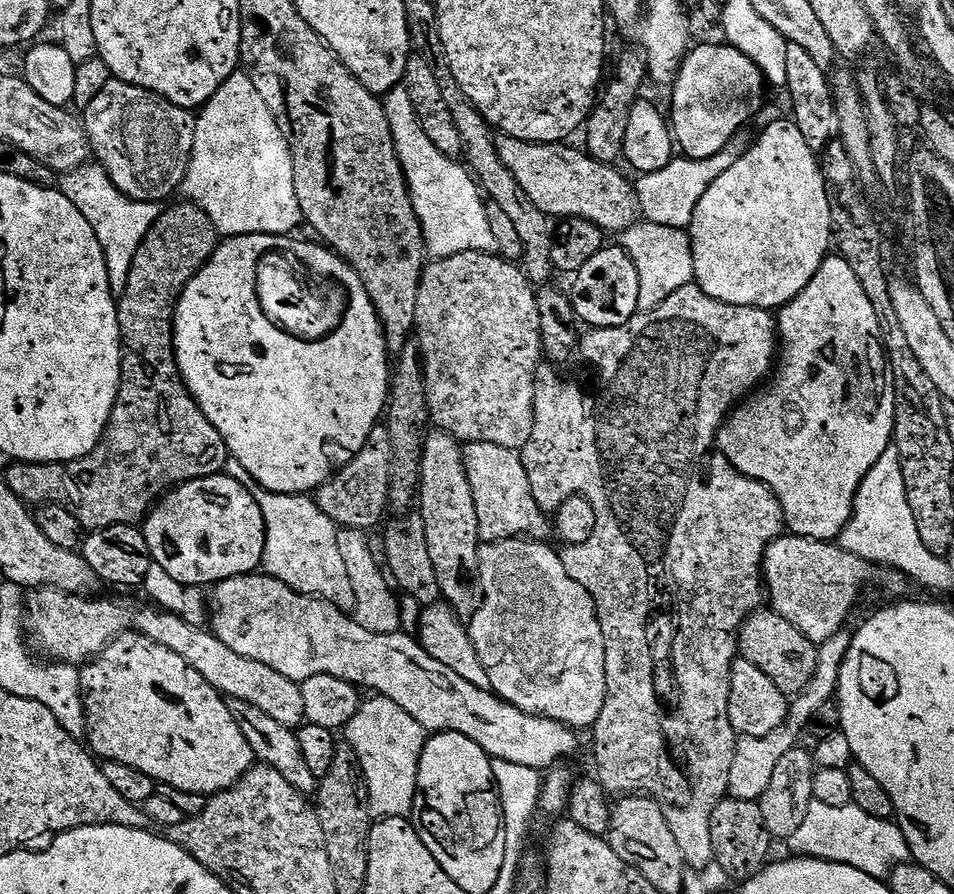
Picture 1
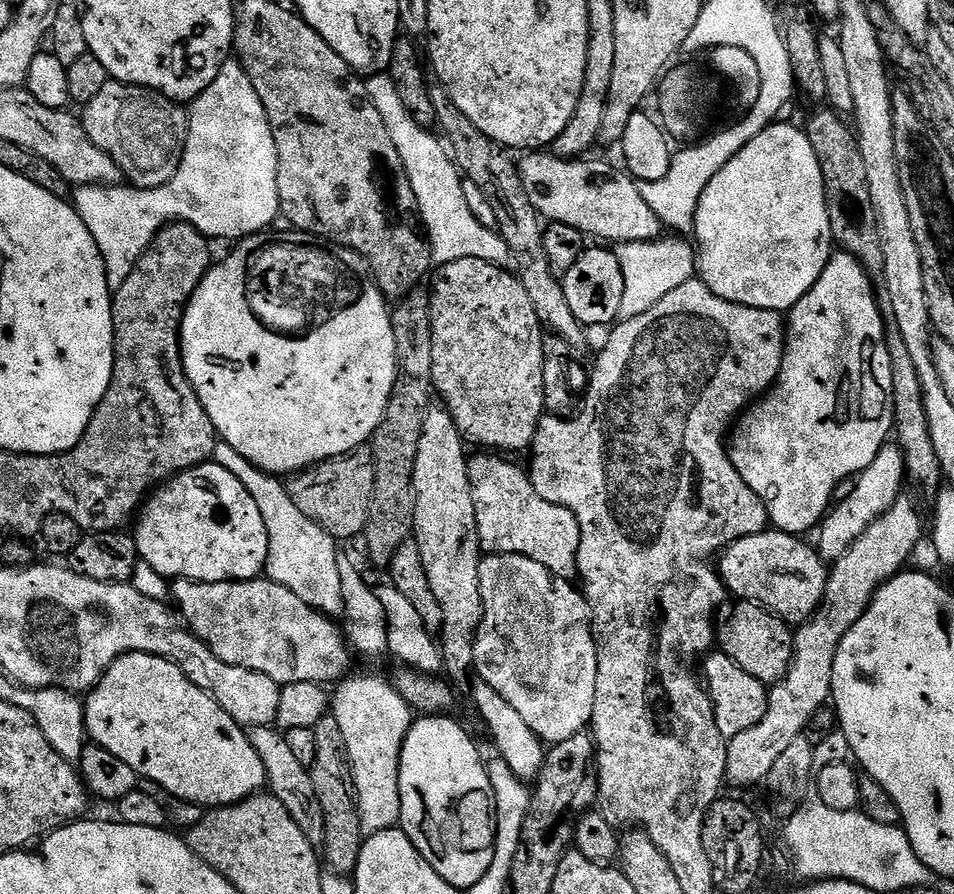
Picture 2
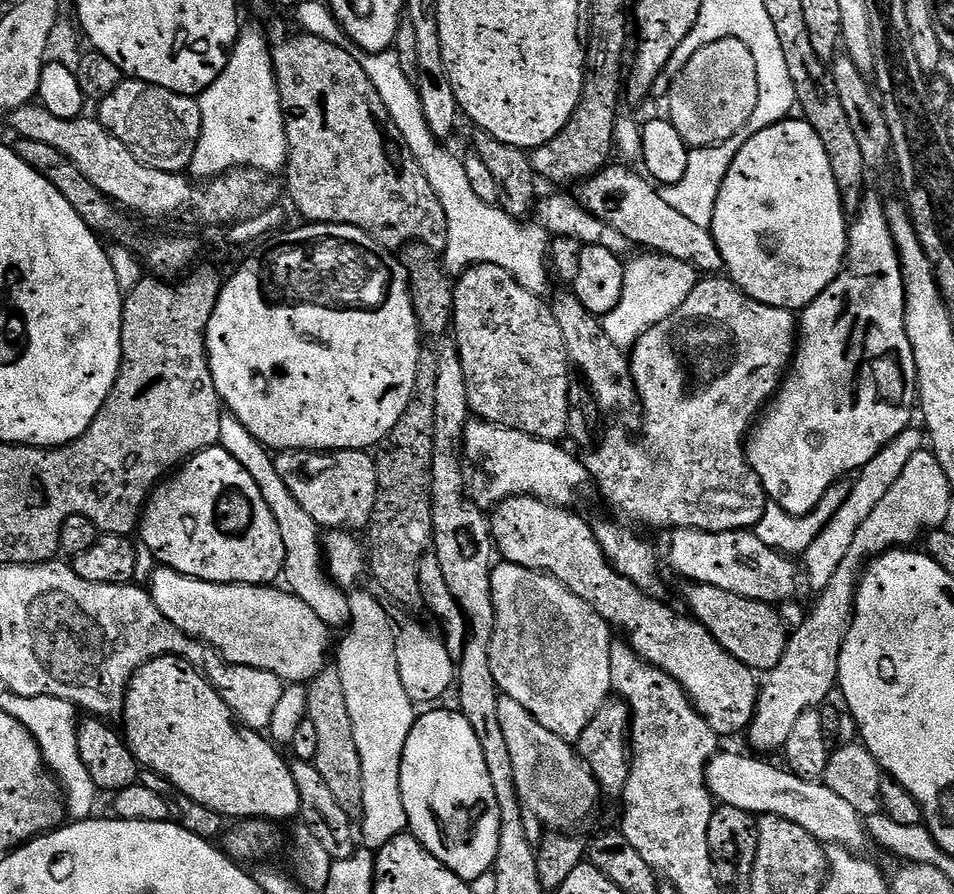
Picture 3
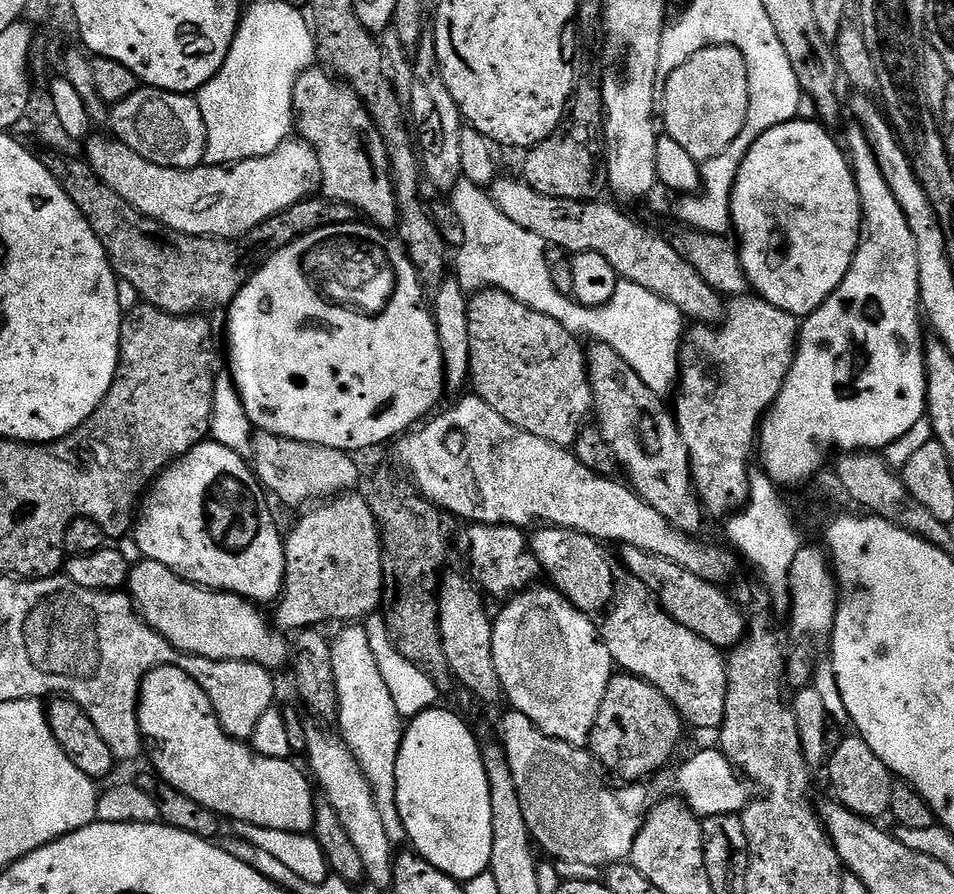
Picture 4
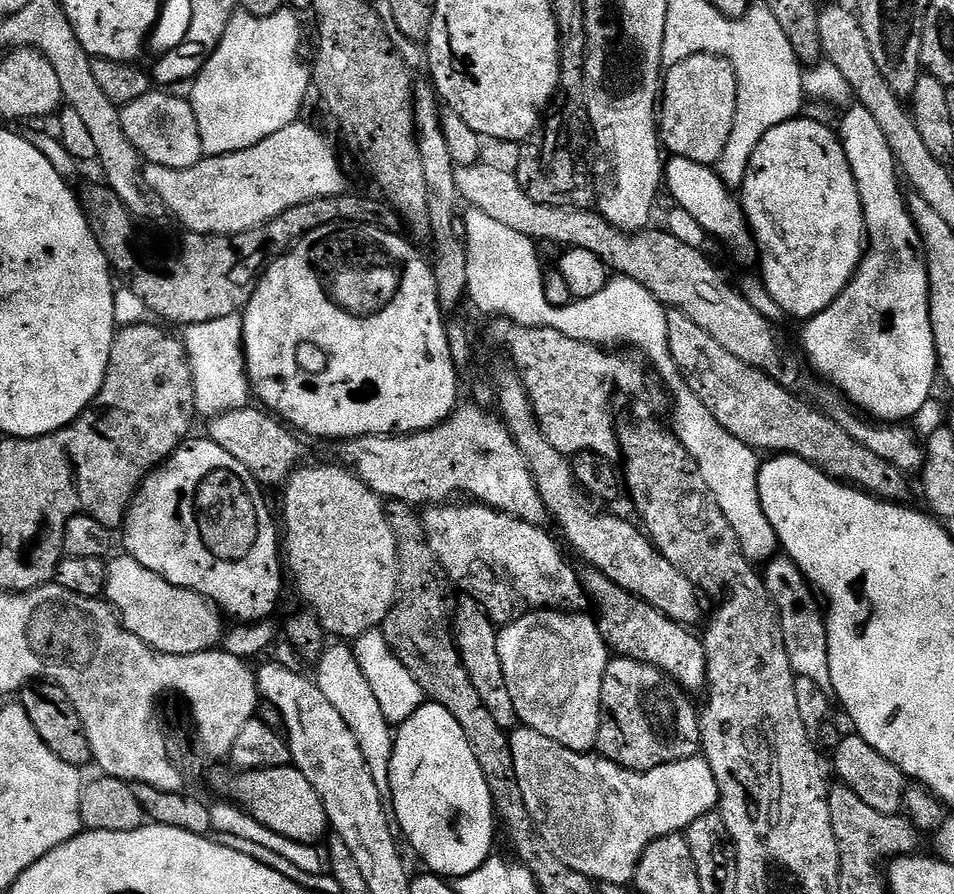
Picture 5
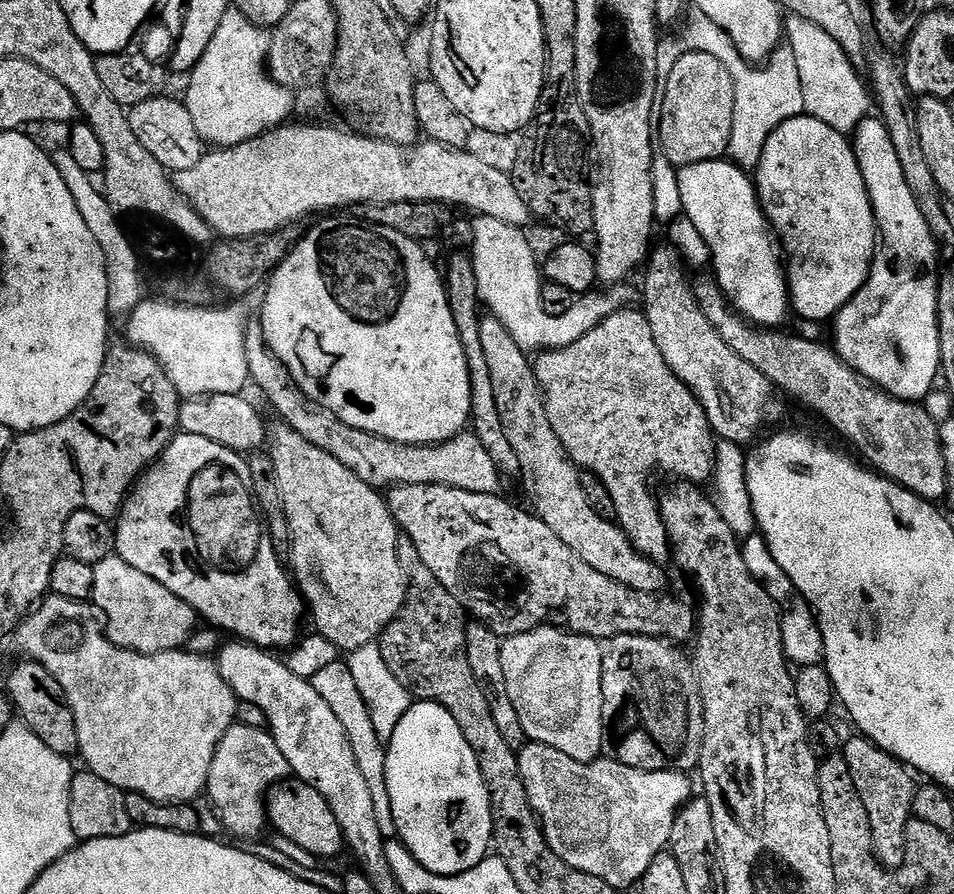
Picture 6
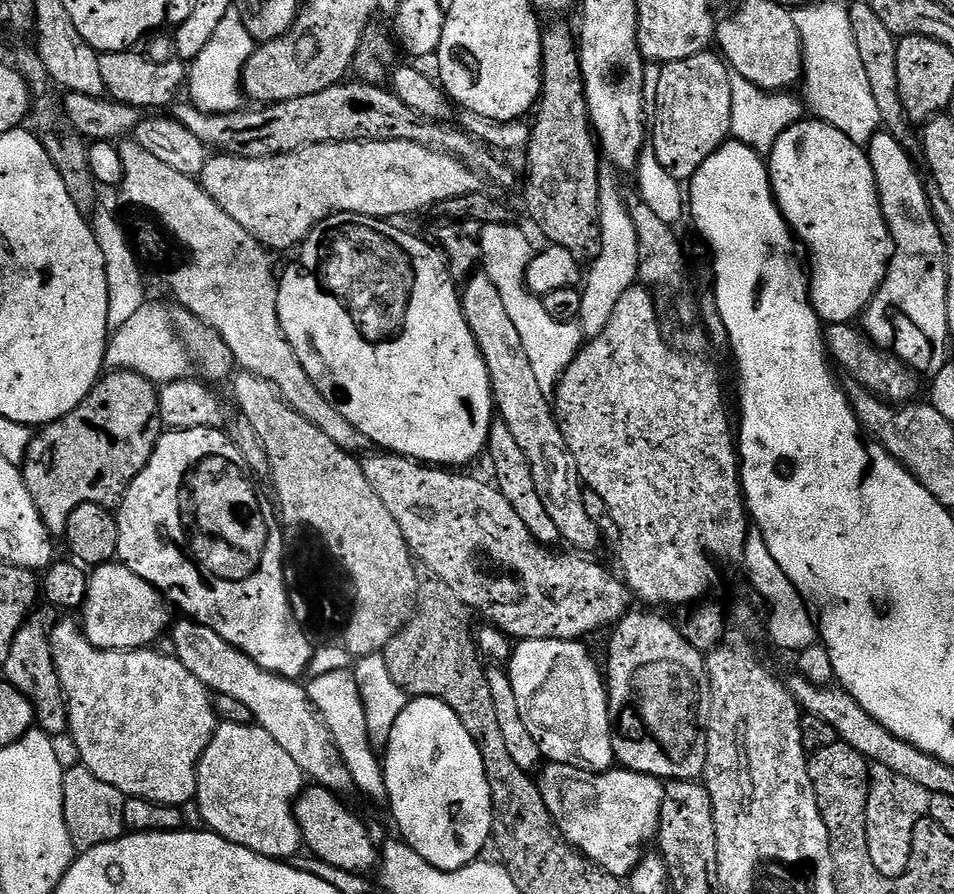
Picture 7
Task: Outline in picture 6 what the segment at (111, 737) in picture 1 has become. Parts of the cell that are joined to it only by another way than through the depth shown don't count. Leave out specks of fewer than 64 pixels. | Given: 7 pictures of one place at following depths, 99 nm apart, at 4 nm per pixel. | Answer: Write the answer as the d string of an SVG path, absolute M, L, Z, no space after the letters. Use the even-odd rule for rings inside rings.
M295 778L286 779L272 787L268 793L266 807L269 823L273 829L276 827L275 835L290 839L317 858L336 856L340 851L345 851L342 826L338 826L338 818L334 818L330 802L326 802L326 798L322 798L322 794L314 790L314 786Z

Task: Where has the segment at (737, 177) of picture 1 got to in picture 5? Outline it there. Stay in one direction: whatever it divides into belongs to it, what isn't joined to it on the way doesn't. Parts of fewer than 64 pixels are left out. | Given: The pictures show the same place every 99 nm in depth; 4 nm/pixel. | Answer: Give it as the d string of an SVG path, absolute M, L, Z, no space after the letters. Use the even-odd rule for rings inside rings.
M797 118L785 124L774 126L758 142L758 150L750 158L743 188L738 199L756 240L759 275L774 302L778 302L785 317L797 316L800 322L807 322L826 306L830 306L846 290L852 281L860 257L866 251L864 211L858 198L858 186L846 158L846 150L840 145L840 137L816 120Z

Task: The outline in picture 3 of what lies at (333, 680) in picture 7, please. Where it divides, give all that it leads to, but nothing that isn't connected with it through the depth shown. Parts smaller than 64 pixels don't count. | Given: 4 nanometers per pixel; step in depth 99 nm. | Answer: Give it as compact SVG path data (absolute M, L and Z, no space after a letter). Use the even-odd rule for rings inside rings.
M357 591L350 599L352 622L343 633L344 641L339 641L334 652L334 667L341 675L343 689L346 694L346 705L353 722L354 740L358 754L361 756L361 780L364 783L364 824L363 847L377 853L390 838L405 835L408 826L408 815L402 806L400 793L400 763L406 746L406 738L410 738L410 730L418 719L417 705L406 694L406 686L402 686L402 678L398 674L398 658L396 657L396 632L388 612L368 592Z

